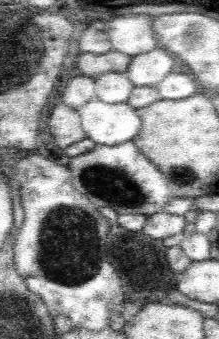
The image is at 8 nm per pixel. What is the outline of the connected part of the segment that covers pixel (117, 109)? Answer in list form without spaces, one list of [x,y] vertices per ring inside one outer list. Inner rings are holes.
[[[97,98],[77,112],[85,136],[95,144],[115,146],[132,141],[142,124],[136,109],[127,103],[109,104]]]

